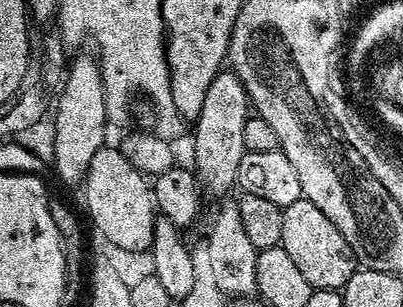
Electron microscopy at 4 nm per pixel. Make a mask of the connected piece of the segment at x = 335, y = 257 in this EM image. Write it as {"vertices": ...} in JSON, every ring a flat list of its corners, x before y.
{"vertices":[[299,199,283,209,283,238,280,245,291,257,295,266,307,277,314,288,344,289,353,272,358,271,357,259,353,256,347,238,339,232,335,222,319,210,310,200]]}

